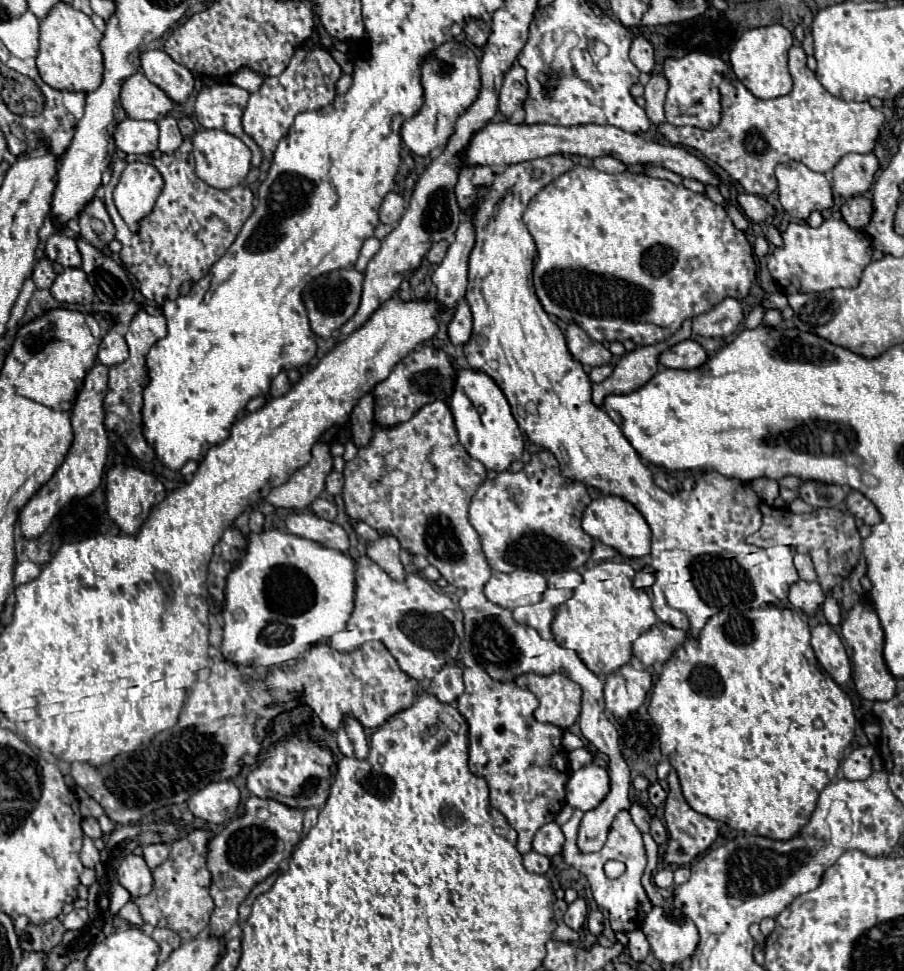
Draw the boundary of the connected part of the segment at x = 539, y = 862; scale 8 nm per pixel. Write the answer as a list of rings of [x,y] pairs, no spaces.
[[[533,850],[523,856],[523,864],[529,872],[535,872],[535,874],[545,874],[549,870],[549,858],[543,854],[537,854]]]

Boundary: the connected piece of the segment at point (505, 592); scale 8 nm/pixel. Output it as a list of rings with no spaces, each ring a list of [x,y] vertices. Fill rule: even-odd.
[[[515,570],[511,574],[493,572],[491,580],[485,584],[485,596],[501,608],[517,608],[537,604],[547,588],[547,580],[539,572]]]

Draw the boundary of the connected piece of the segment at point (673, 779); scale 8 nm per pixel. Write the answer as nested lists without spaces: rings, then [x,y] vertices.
[[[671,770],[669,776],[667,776],[667,782],[669,782],[669,796],[667,796],[667,802],[665,802],[665,822],[667,822],[667,832],[669,832],[669,840],[667,840],[667,852],[665,852],[665,860],[669,864],[677,864],[677,866],[687,866],[691,864],[701,852],[705,852],[713,840],[719,836],[719,828],[717,828],[717,822],[711,820],[709,816],[703,816],[699,812],[695,812],[683,792],[681,792],[681,786],[679,786],[679,778],[677,778],[677,772]]]

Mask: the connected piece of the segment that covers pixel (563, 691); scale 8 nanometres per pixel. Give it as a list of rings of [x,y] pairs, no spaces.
[[[521,674],[515,684],[531,690],[539,698],[539,708],[535,712],[539,722],[549,722],[567,730],[581,714],[581,686],[563,674]]]

